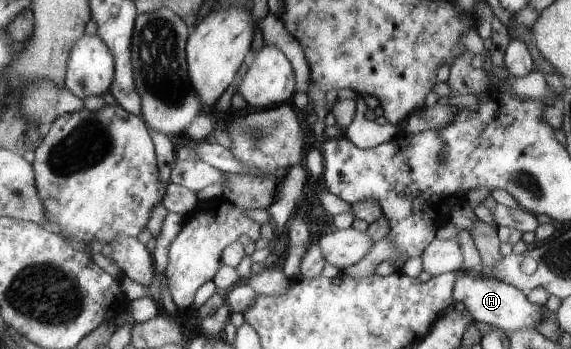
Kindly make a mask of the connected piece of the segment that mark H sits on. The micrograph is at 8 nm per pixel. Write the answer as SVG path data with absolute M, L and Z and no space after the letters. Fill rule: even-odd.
M461 275L457 279L453 296L457 303L465 305L473 321L487 323L487 325L498 328L504 333L521 331L523 328L537 329L537 323L541 323L546 310L544 306L531 303L526 297L526 293L503 283L503 281L497 281L493 277L473 277L473 275L469 277L469 275Z

